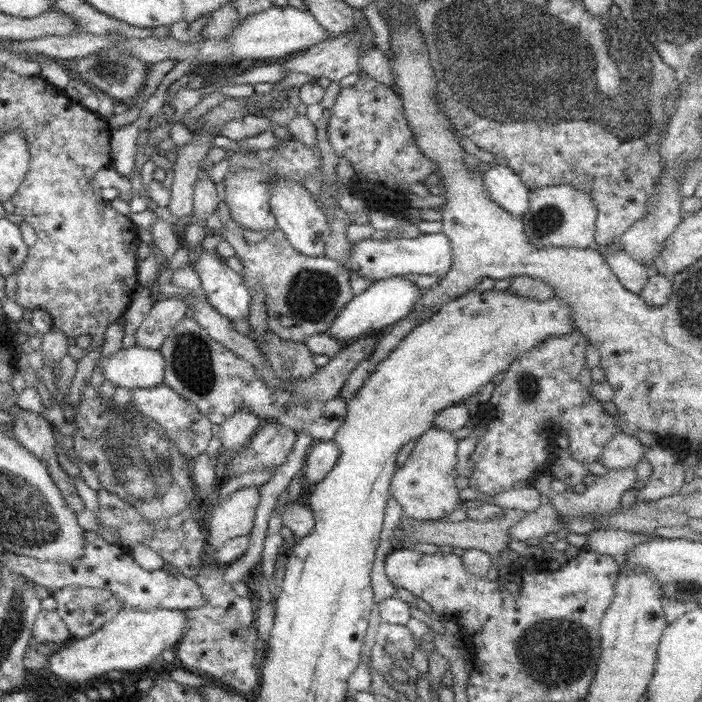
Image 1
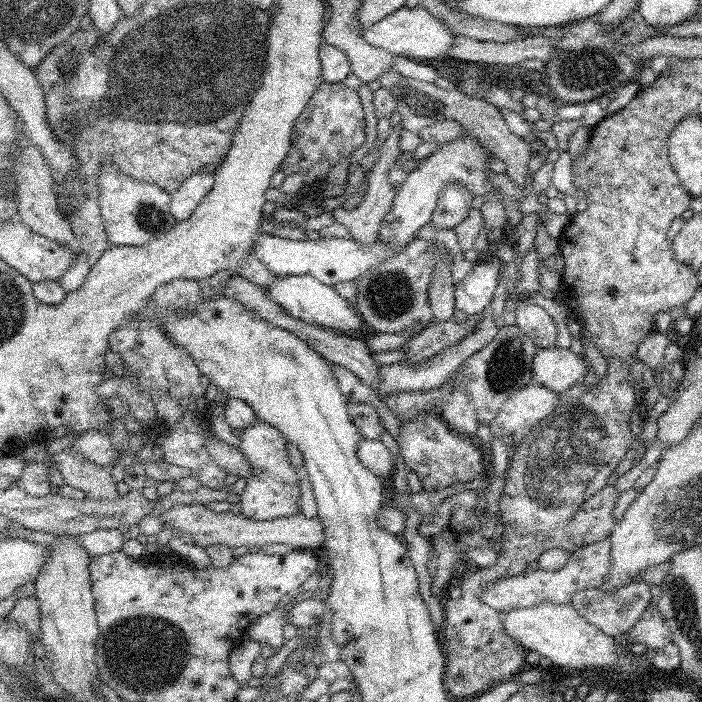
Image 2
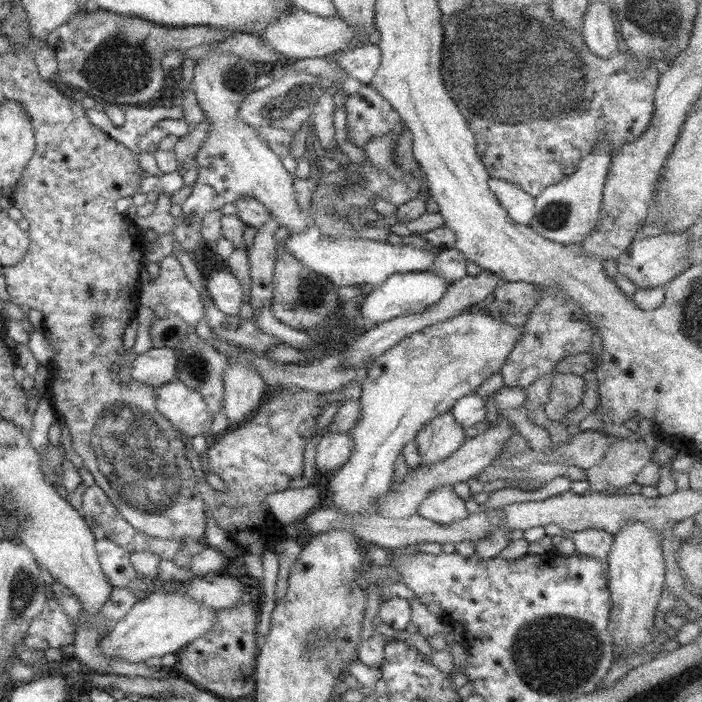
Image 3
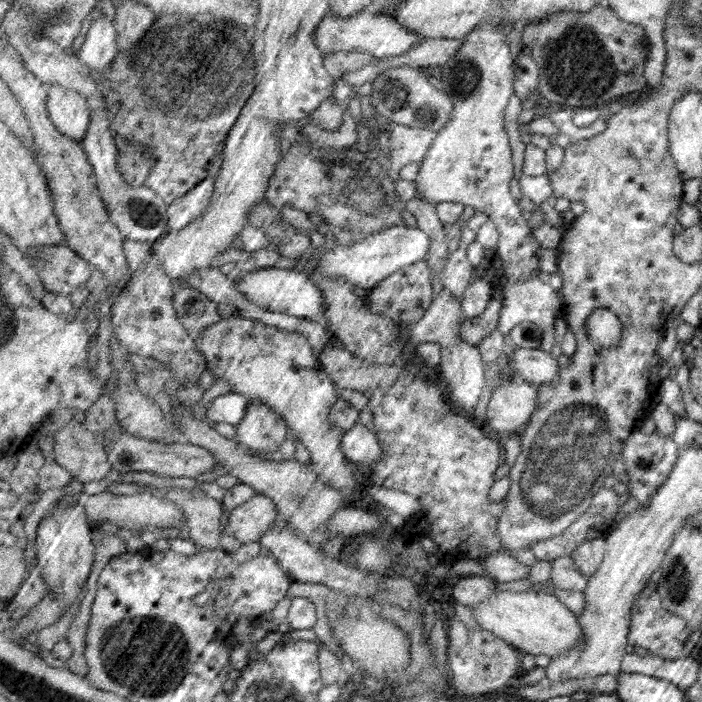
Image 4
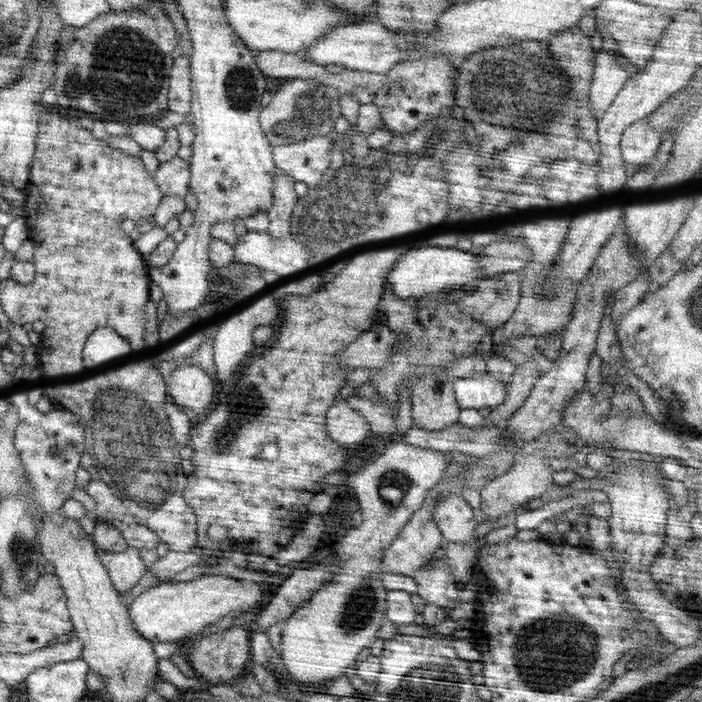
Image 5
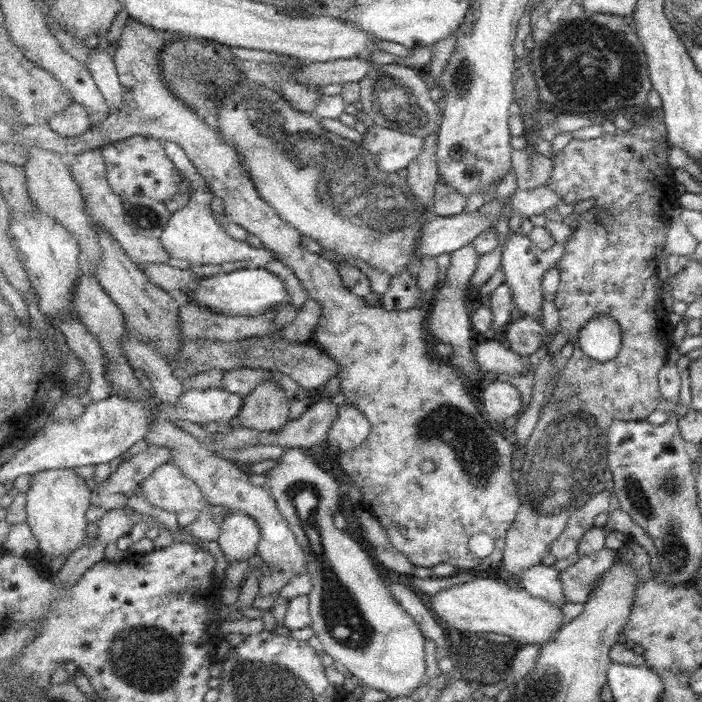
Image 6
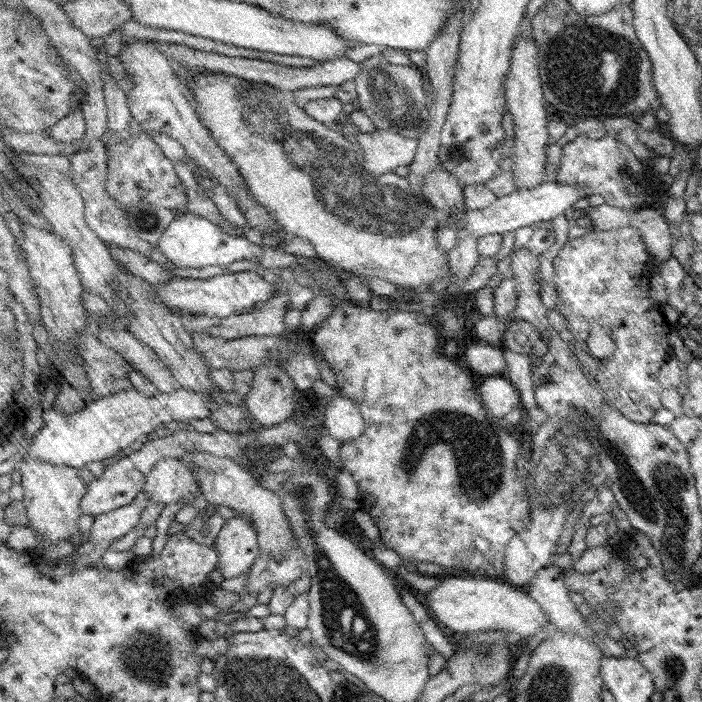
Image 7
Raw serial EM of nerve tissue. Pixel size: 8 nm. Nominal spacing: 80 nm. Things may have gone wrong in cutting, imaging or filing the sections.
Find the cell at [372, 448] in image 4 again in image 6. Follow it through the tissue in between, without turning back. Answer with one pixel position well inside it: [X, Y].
[352, 429]

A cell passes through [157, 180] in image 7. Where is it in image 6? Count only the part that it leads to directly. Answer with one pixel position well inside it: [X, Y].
[138, 166]

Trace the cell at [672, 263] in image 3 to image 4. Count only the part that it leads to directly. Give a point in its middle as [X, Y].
[62, 270]

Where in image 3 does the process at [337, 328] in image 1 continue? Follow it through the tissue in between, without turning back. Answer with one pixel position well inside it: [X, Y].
[402, 294]

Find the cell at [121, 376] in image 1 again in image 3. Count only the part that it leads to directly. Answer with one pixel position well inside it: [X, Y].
[157, 367]

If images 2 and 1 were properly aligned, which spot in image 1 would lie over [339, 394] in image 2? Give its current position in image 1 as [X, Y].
[362, 394]

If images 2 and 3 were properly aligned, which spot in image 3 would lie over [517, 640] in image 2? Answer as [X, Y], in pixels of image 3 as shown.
[184, 640]

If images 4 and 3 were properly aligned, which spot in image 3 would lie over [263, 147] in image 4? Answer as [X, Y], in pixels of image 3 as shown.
[438, 147]

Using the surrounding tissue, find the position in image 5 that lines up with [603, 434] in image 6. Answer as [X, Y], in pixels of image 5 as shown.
[94, 419]

